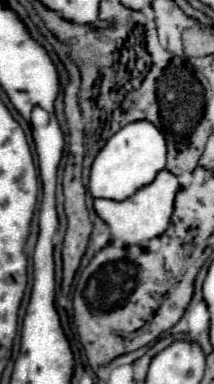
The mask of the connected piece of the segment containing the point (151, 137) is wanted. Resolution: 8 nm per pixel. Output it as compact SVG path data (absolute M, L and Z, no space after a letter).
M131 122L123 126L95 156L91 166L89 192L93 198L125 200L135 194L141 186L149 184L159 170L165 168L165 136L151 122Z

